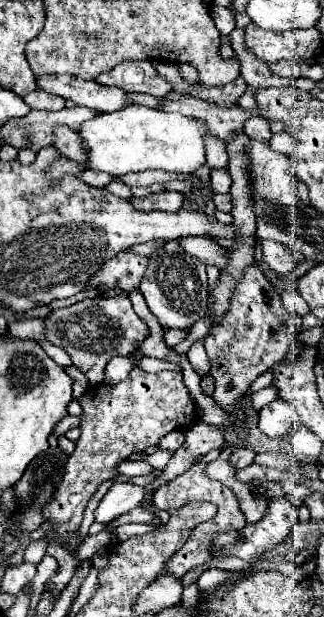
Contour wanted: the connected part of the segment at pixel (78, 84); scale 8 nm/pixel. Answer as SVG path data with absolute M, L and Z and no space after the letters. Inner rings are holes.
M43 75L35 77L37 89L63 97L77 105L87 105L97 111L117 111L127 105L127 93L123 89L105 87L97 81L83 81L67 75Z

